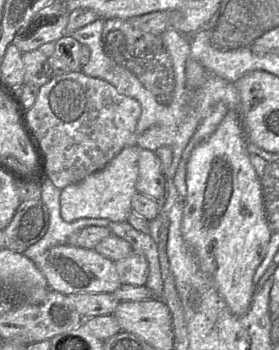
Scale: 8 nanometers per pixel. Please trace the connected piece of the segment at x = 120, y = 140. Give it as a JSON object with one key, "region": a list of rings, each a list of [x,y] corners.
{"region":[[[82,71],[69,72],[60,76],[53,77],[48,83],[42,85],[39,89],[39,94],[32,107],[27,109],[27,121],[38,138],[40,145],[45,152],[47,158],[47,173],[48,178],[52,183],[62,190],[68,185],[77,183],[92,173],[104,168],[119,152],[124,148],[136,144],[136,126],[141,115],[140,103],[131,97],[125,96],[118,92],[118,90],[105,80],[90,77],[85,75]]]}

